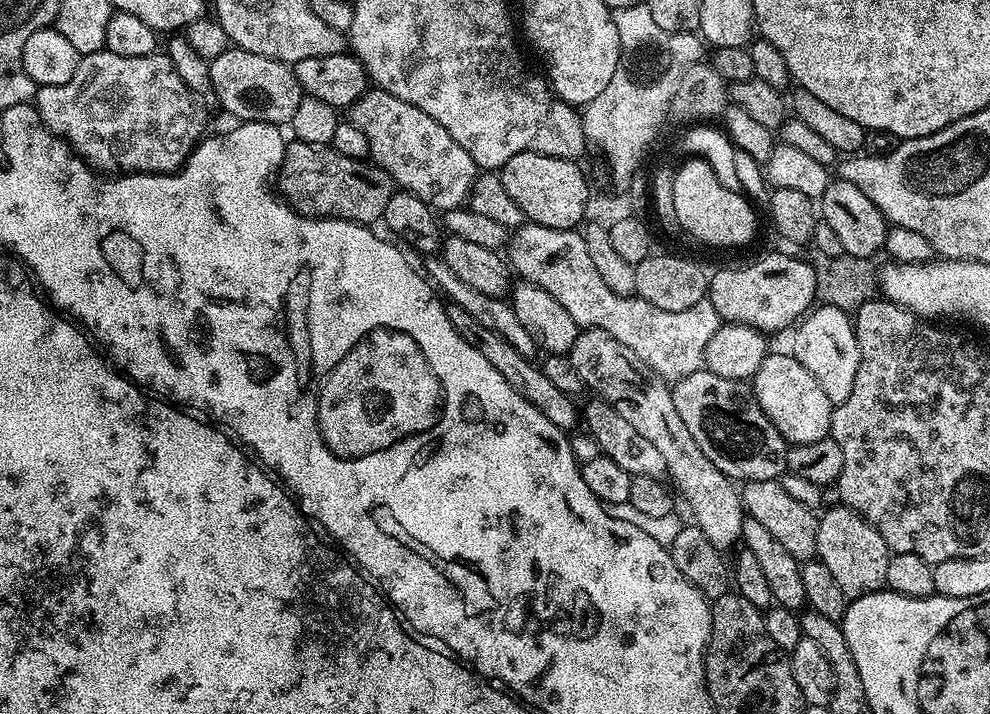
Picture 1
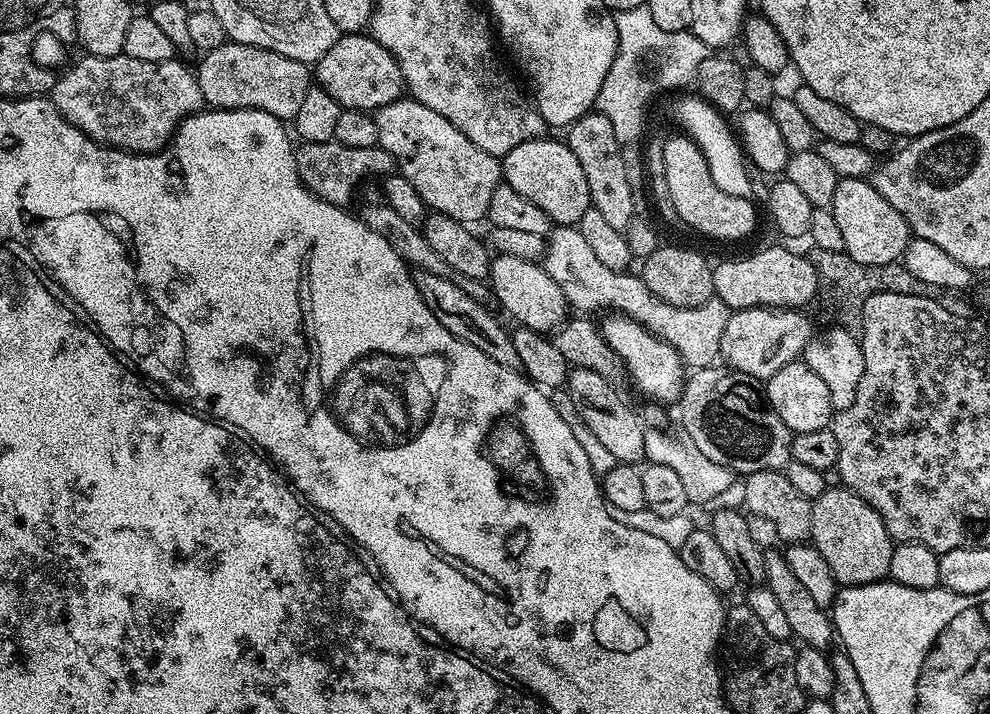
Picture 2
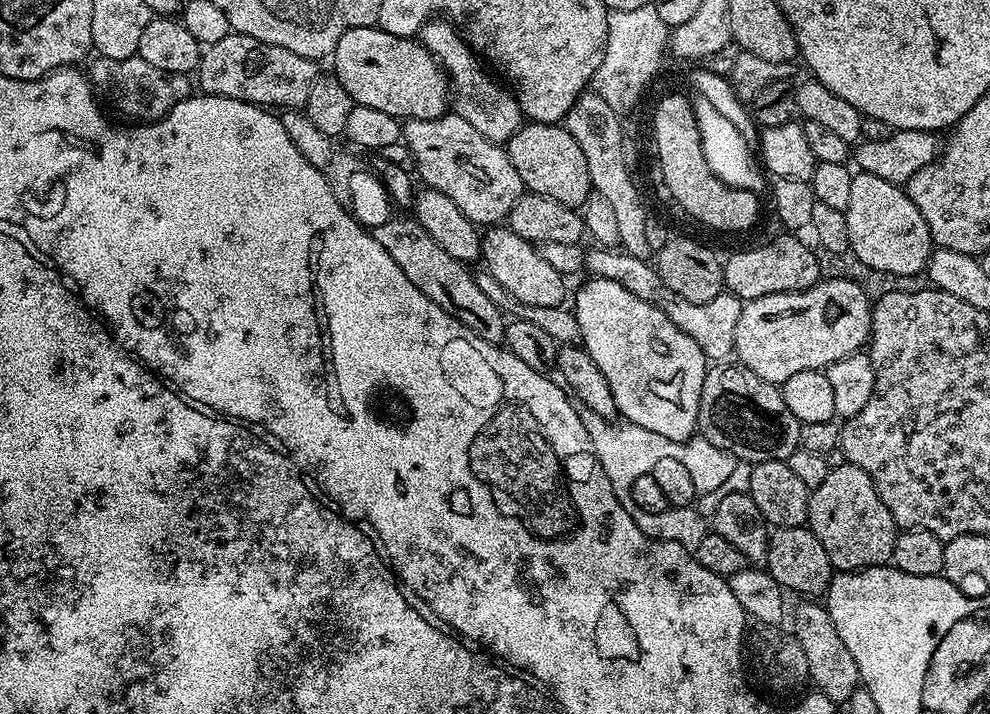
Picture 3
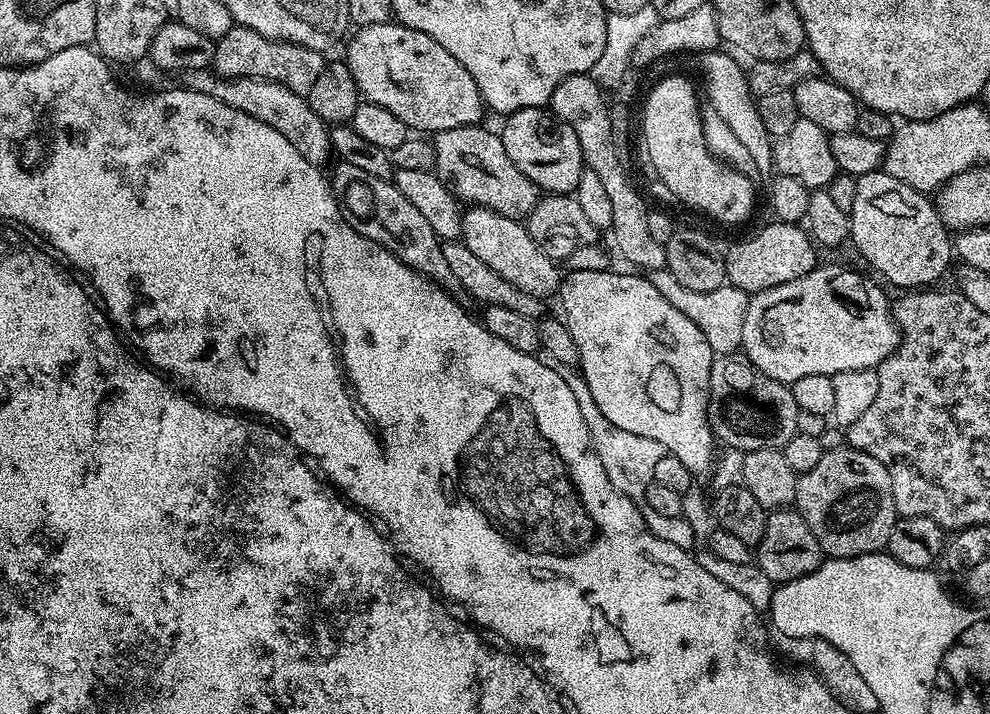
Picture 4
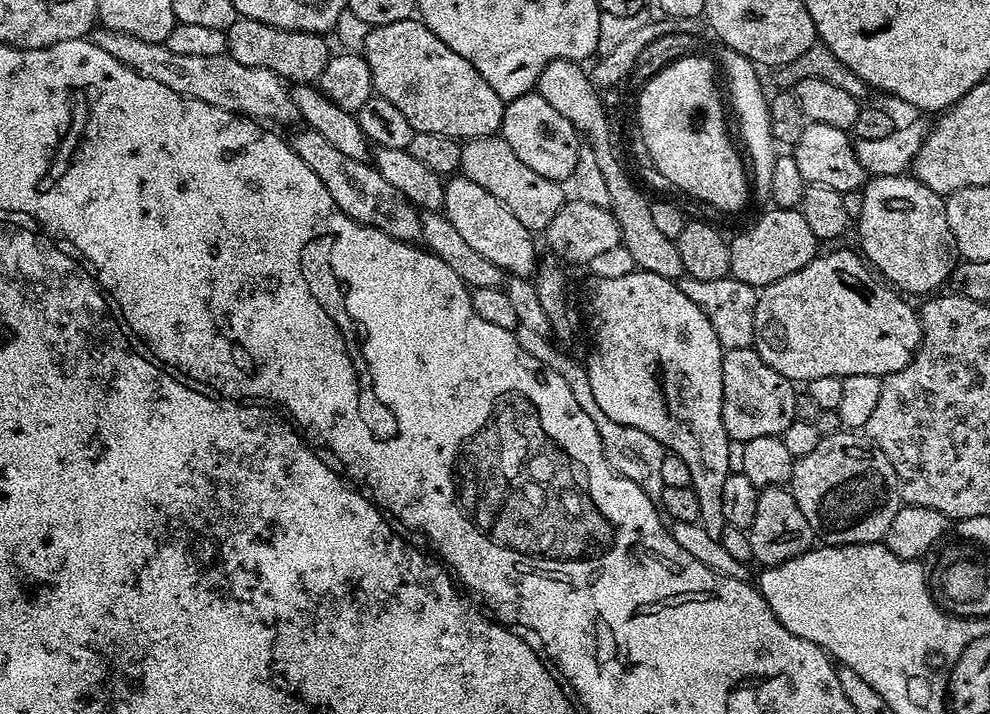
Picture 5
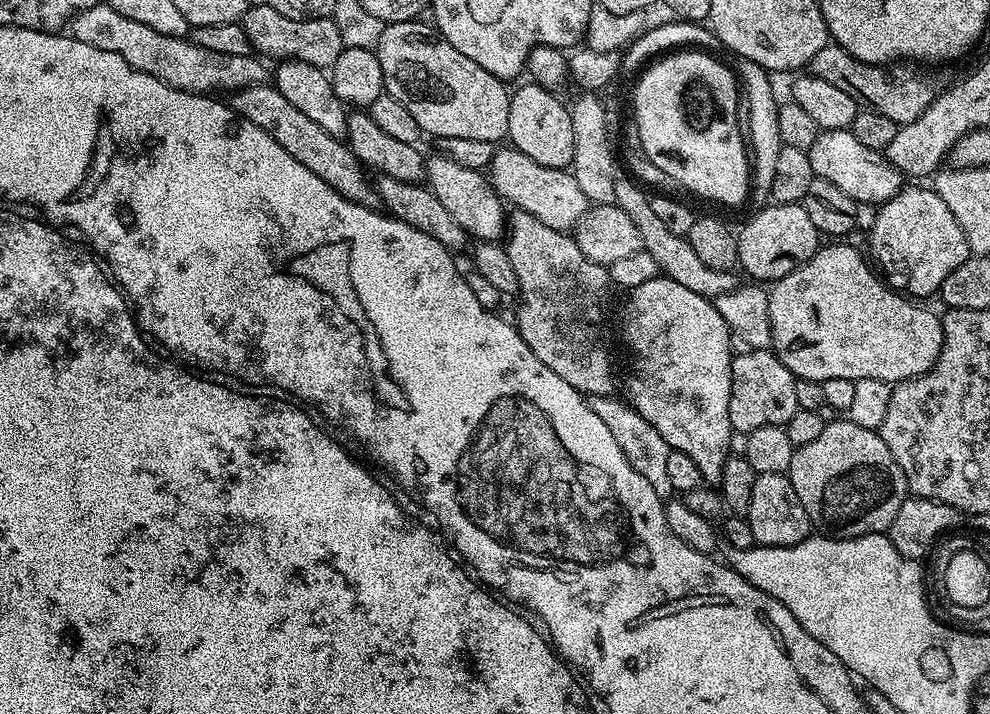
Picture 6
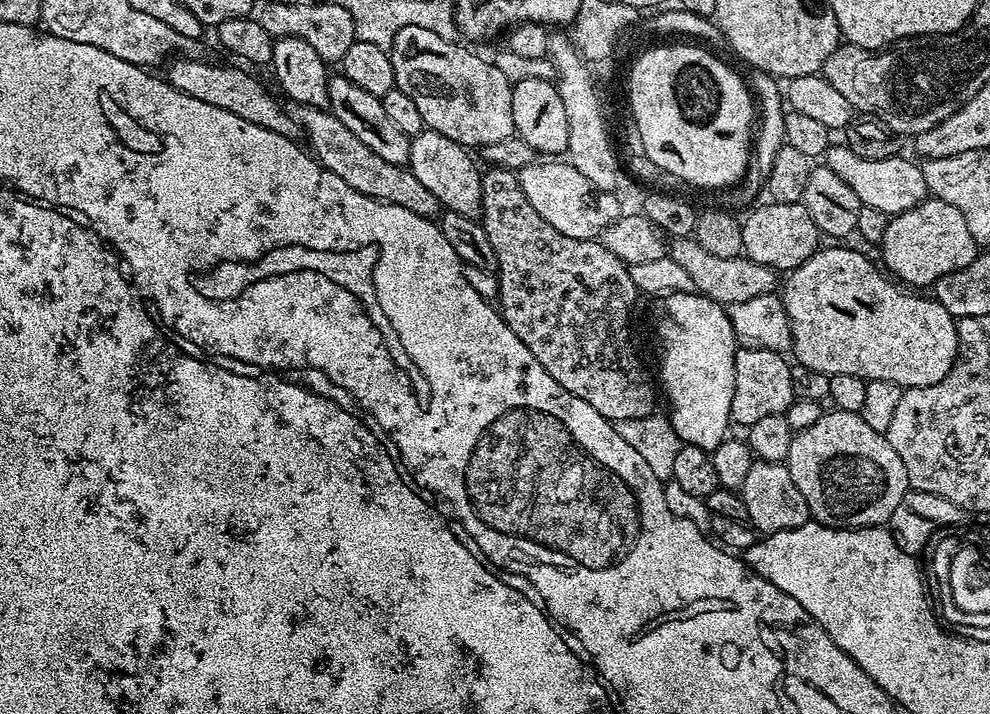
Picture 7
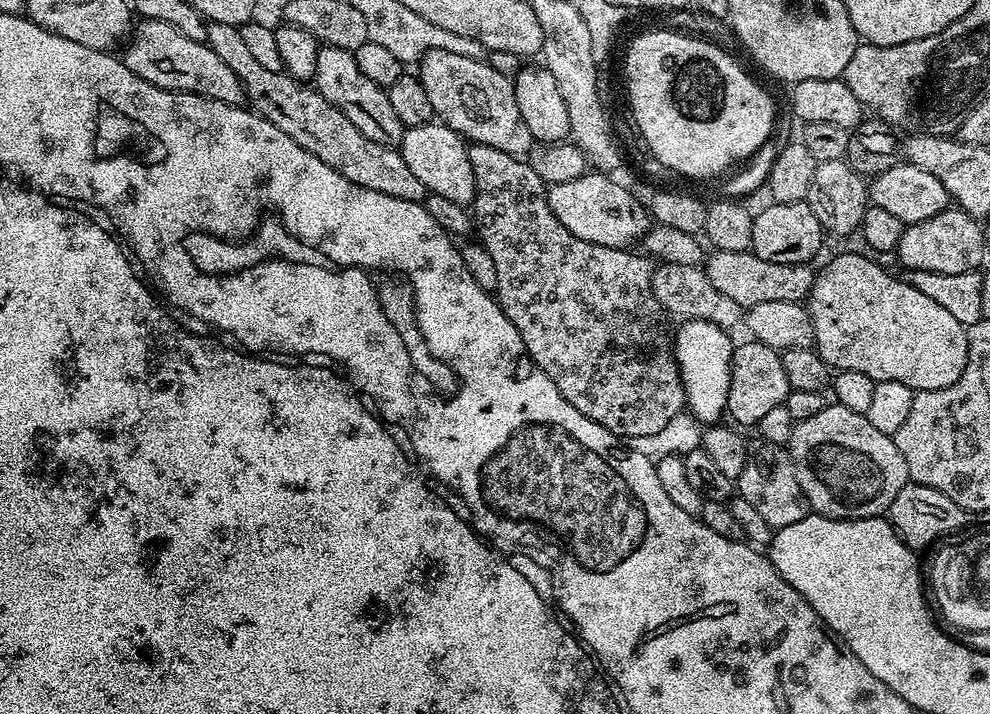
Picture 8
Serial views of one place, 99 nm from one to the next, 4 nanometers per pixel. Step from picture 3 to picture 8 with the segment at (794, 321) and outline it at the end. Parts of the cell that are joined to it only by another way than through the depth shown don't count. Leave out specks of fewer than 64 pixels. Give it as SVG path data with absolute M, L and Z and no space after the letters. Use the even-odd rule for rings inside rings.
M844 252L841 256L834 257L813 279L812 289L806 297L806 316L810 321L810 336L816 339L814 351L833 369L854 370L858 374L866 374L873 382L893 380L899 384L905 384L906 387L916 392L929 392L950 386L962 374L968 361L968 335L965 325L960 324L958 318L954 318L954 314L950 314L946 310L946 306L938 306L938 302L926 298L926 294L922 294L922 290L918 290L913 284L908 283L907 279L900 277L899 280L898 277L891 276L882 265L875 264L871 260L871 258L873 259L871 255L868 256L859 256L856 252Z

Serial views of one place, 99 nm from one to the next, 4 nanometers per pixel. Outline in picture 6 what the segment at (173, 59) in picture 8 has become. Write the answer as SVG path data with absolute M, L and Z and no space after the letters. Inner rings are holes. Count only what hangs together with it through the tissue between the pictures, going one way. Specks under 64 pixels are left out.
M271 83L255 84L243 88L241 92L231 93L230 107L243 120L254 122L258 130L266 130L266 134L270 134L270 138L274 138L274 142L278 142L282 150L286 150L286 154L298 158L298 162L302 162L306 170L318 174L318 178L322 178L331 188L338 190L342 198L358 202L367 208L377 207L378 197L375 187L369 183L369 173L347 143L343 139L326 134L322 126L316 125L311 118L306 118L306 114L301 114L287 98L282 98L282 94Z

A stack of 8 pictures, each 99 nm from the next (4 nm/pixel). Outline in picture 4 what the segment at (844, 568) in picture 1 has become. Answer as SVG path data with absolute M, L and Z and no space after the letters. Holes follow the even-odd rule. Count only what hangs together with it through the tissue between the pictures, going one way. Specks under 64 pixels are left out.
M847 446L829 447L818 458L814 470L799 473L794 508L810 526L821 553L828 558L885 551L890 530L894 530L898 519L887 466L878 458Z

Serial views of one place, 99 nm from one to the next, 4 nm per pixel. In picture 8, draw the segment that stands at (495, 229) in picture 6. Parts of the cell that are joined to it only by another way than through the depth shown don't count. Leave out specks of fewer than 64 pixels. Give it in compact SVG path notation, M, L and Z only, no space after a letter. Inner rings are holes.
M433 122L407 129L398 151L406 166L414 170L414 178L433 196L450 198L450 202L468 206L476 198L476 175L468 157L468 144L463 136L443 122Z

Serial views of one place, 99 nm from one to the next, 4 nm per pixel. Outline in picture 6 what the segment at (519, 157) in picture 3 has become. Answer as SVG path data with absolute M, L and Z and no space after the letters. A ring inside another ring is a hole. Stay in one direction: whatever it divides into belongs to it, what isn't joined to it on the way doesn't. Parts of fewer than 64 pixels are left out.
M535 82L527 83L511 93L507 139L526 158L534 158L542 166L567 169L574 158L574 126L569 105L563 104L555 91Z

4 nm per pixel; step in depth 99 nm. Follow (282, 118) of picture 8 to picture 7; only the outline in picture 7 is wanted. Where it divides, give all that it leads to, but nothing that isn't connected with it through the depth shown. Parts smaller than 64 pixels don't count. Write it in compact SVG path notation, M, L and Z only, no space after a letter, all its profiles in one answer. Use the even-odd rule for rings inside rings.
M297 107L294 112L296 122L300 125L303 135L308 136L310 151L319 160L321 166L338 174L346 186L354 186L358 194L366 194L375 200L381 200L394 206L406 206L406 210L414 210L414 214L419 216L435 217L441 211L442 206L418 178L402 164L385 162L374 154L374 150L362 146L362 141L355 136L352 131L342 126L338 118L331 112L323 108ZM437 211L437 212L436 212ZM436 212L436 213L435 213Z

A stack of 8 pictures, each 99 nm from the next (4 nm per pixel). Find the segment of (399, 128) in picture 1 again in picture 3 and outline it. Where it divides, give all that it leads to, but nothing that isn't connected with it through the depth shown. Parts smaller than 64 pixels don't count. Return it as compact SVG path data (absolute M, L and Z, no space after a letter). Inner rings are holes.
M445 114L433 120L407 121L402 128L402 143L412 156L419 183L446 194L477 226L496 226L507 221L514 202L525 195L522 178L518 178L507 151L482 138L466 118Z

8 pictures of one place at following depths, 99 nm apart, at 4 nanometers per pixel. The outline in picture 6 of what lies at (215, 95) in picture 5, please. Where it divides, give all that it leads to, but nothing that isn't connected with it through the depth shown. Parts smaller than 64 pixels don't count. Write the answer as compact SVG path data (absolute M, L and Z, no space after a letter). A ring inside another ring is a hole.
M98 2L73 16L70 34L78 42L86 42L86 46L98 46L98 50L118 54L130 66L134 66L134 70L142 70L142 74L150 74L158 78L158 82L166 82L166 86L183 92L231 94L265 83L266 80L264 68L259 64L261 61L255 55L217 54L215 50L198 46L191 38L158 34L158 30L150 30L150 26L142 26L142 22L134 22L134 18L118 14L118 10L106 2Z

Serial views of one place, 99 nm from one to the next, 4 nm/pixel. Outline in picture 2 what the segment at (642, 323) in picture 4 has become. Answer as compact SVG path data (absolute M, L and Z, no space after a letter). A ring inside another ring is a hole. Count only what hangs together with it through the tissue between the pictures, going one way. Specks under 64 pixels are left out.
M619 314L605 316L608 317L599 321L600 333L616 352L623 371L625 373L628 371L628 376L636 383L637 390L652 400L661 400L664 404L670 403L671 400L672 403L679 401L680 394L684 391L686 365L674 350L674 346L670 346L662 338L643 328L636 320L630 320Z

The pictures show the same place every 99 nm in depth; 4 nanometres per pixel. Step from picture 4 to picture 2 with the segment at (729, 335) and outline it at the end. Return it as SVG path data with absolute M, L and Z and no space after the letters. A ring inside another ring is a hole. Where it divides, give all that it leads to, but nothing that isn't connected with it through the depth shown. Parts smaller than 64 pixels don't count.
M560 226L547 237L542 267L558 286L562 286L562 294L566 294L569 309L580 314L596 314L599 308L608 308L613 313L636 320L646 330L650 330L658 338L662 338L682 359L689 369L711 368L720 356L722 330L726 330L726 322L730 309L721 300L715 298L706 301L702 306L683 308L670 306L670 302L662 302L646 286L639 275L631 271L615 272L610 266L594 255L586 238L582 238L579 227Z

